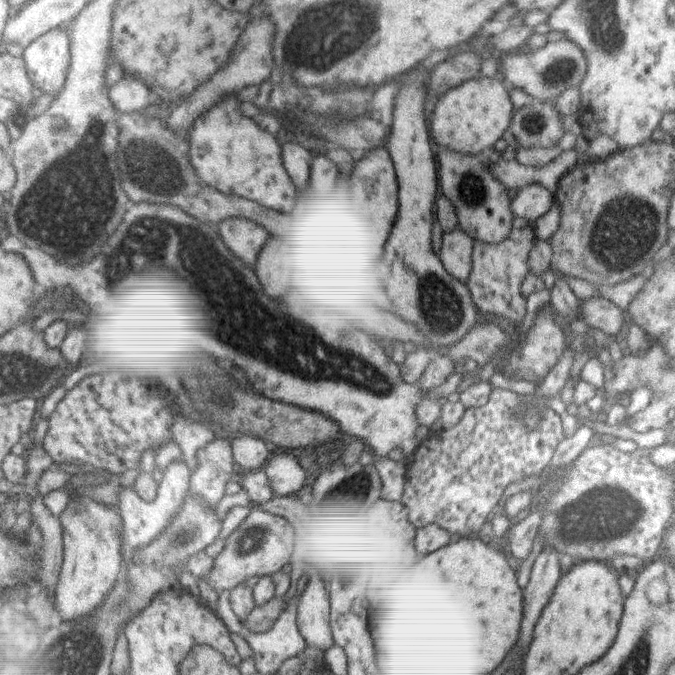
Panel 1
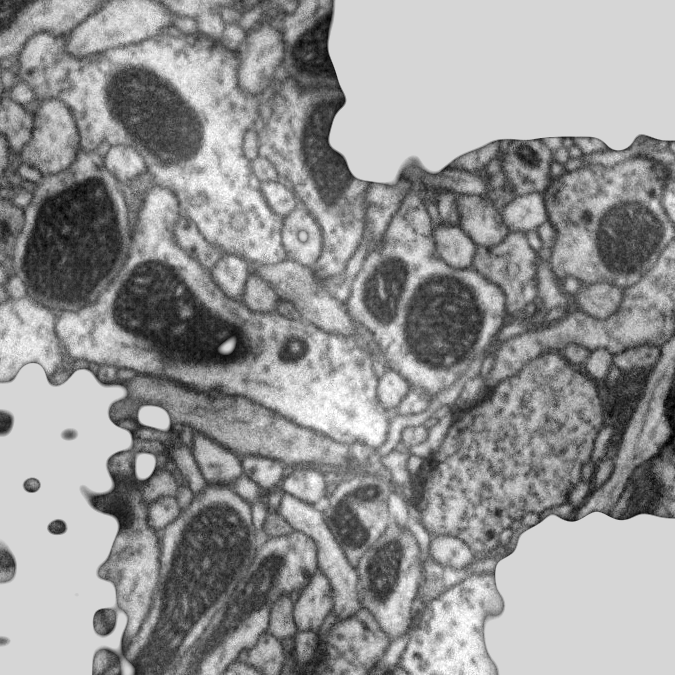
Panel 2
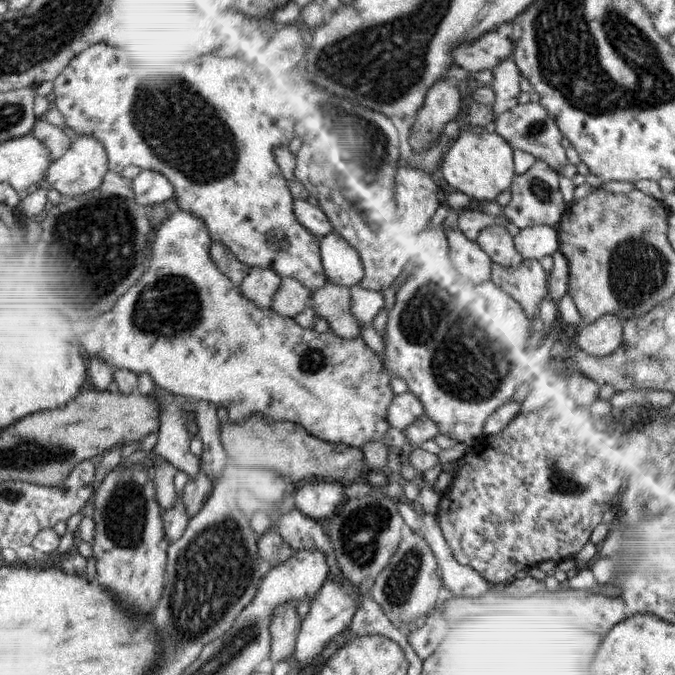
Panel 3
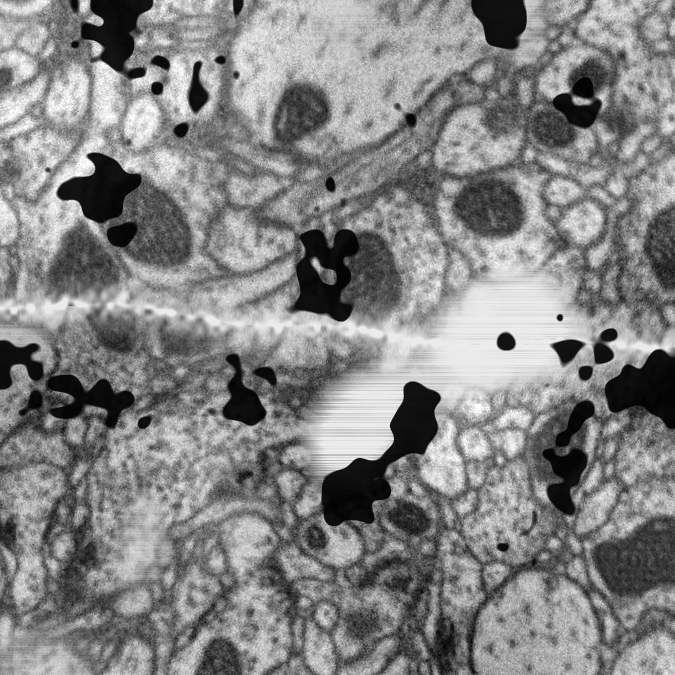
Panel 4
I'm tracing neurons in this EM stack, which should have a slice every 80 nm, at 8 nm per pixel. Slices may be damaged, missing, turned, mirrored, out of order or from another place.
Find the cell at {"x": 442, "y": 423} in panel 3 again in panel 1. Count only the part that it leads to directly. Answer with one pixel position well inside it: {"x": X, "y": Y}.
{"x": 413, "y": 283}

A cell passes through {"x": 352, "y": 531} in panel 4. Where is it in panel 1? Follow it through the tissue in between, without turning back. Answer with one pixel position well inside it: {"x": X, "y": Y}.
{"x": 265, "y": 545}

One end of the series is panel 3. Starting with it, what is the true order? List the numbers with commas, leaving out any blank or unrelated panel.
3, 2, 1, 4

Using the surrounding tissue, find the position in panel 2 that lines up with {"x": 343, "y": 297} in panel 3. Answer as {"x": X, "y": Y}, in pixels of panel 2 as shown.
{"x": 304, "y": 277}

